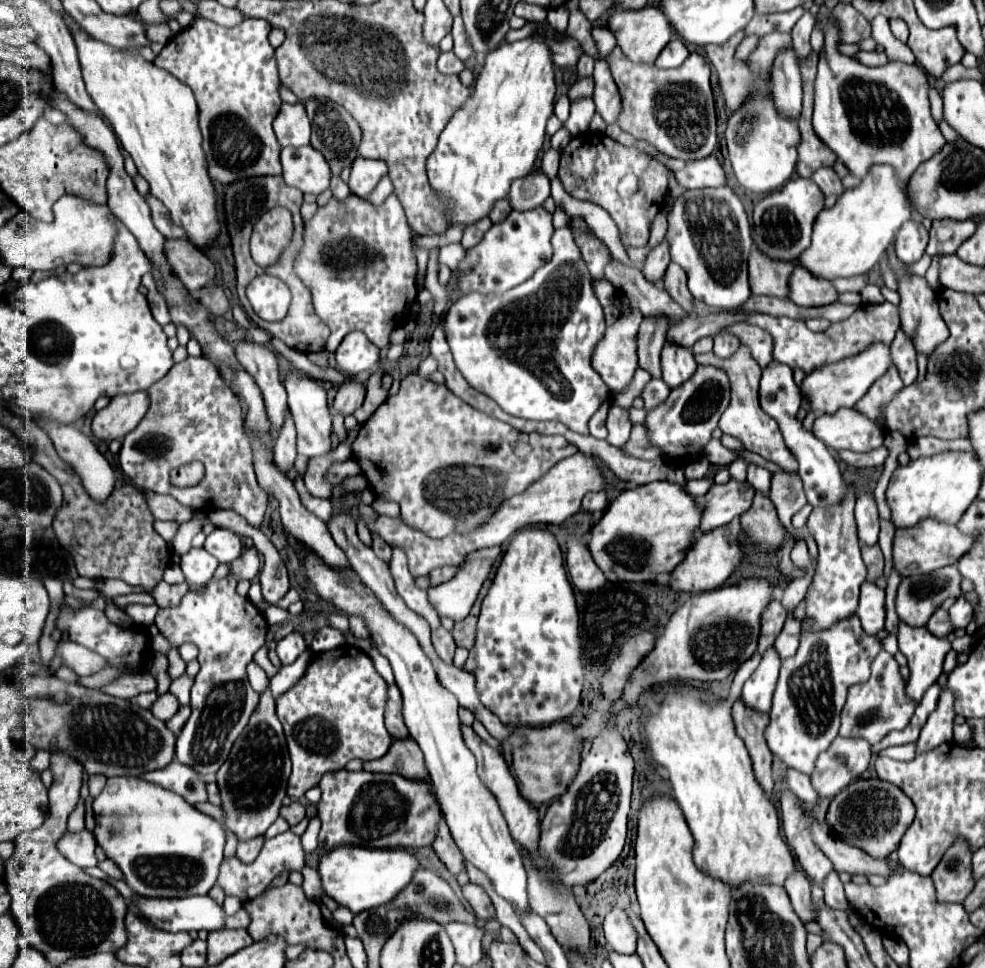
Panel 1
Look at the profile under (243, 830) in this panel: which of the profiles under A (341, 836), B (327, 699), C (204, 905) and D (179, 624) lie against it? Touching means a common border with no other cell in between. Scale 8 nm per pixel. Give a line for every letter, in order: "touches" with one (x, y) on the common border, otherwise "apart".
A: apart
B: touches (286, 746)
C: apart
D: touches (240, 733)

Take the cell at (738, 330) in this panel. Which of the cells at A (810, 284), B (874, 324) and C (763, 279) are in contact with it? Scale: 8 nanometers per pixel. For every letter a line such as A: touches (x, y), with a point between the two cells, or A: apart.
A: apart
B: touches (763, 331)
C: apart

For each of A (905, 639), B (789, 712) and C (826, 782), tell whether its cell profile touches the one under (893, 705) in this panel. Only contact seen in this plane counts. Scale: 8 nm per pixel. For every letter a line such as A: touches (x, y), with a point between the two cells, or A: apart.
A: touches (906, 695)
B: touches (849, 688)
C: touches (856, 737)

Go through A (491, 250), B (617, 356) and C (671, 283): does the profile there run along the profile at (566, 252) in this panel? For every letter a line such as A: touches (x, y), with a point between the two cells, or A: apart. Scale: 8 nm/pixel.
A: touches (524, 281)
B: touches (593, 368)
C: apart

